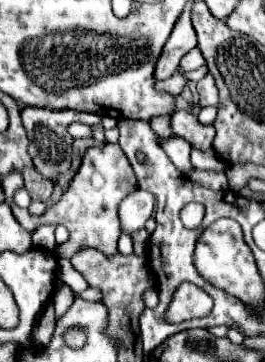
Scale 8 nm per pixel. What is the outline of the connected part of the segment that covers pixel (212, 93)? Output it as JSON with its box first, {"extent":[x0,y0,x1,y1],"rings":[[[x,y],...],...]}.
{"extent":[198,75,218,107],"rings":[[[204,75],[198,83],[198,95],[200,95],[200,107],[206,107],[206,105],[218,105],[218,89],[214,85],[214,79],[212,75]]]}

